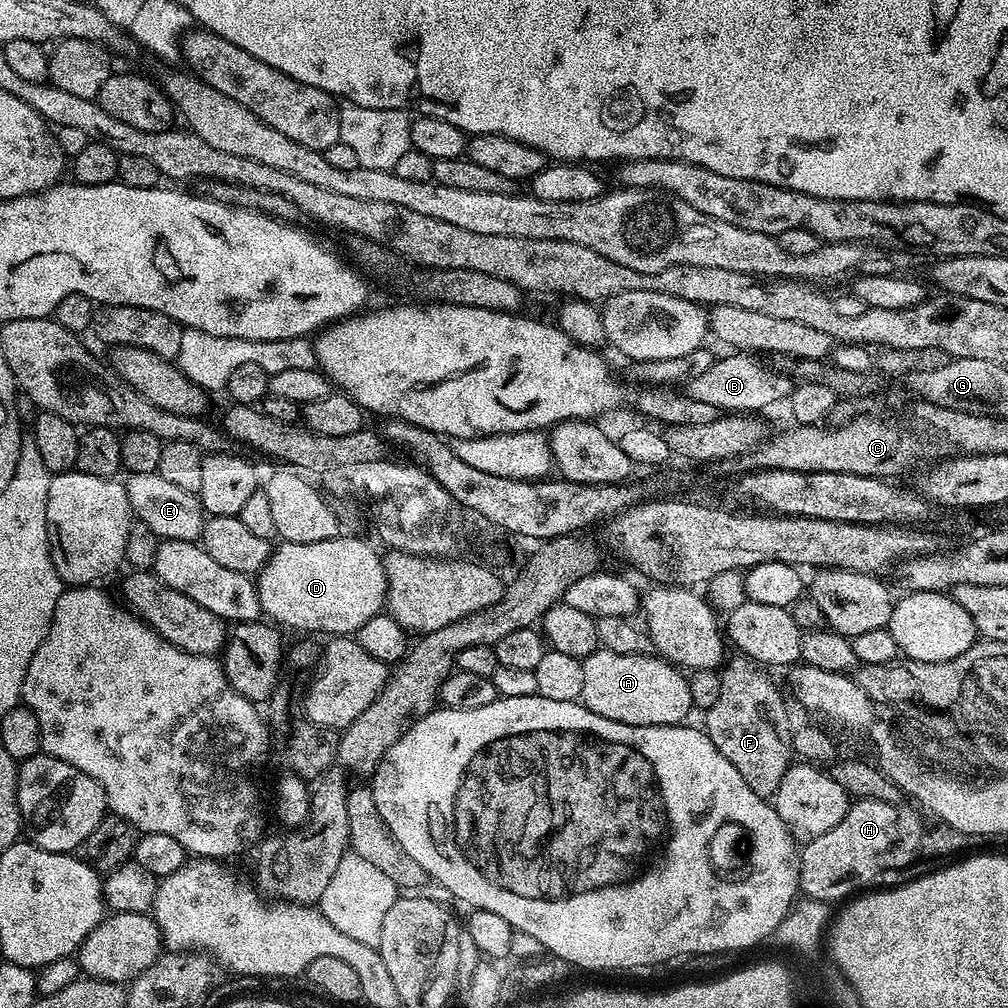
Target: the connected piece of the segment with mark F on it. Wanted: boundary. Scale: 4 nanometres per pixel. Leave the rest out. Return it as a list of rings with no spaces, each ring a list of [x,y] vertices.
[[[729,655],[719,669],[719,674],[718,702],[714,702],[714,706],[703,713],[703,731],[708,733],[710,742],[714,742],[722,758],[726,758],[726,762],[730,762],[730,766],[742,774],[746,786],[750,786],[754,794],[765,798],[775,797],[790,766],[790,744],[785,737],[784,740],[780,737],[779,730],[772,725],[768,716],[784,716],[788,708],[775,682],[767,676],[769,673],[749,656]]]

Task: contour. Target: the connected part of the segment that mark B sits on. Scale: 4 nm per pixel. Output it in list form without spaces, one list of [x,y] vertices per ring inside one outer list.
[[[728,354],[713,359],[712,364],[702,374],[690,378],[686,385],[686,394],[697,406],[704,404],[708,408],[716,408],[720,414],[760,414],[763,408],[771,404],[787,401],[794,387],[794,380],[776,368],[767,368],[759,364],[752,354]]]

